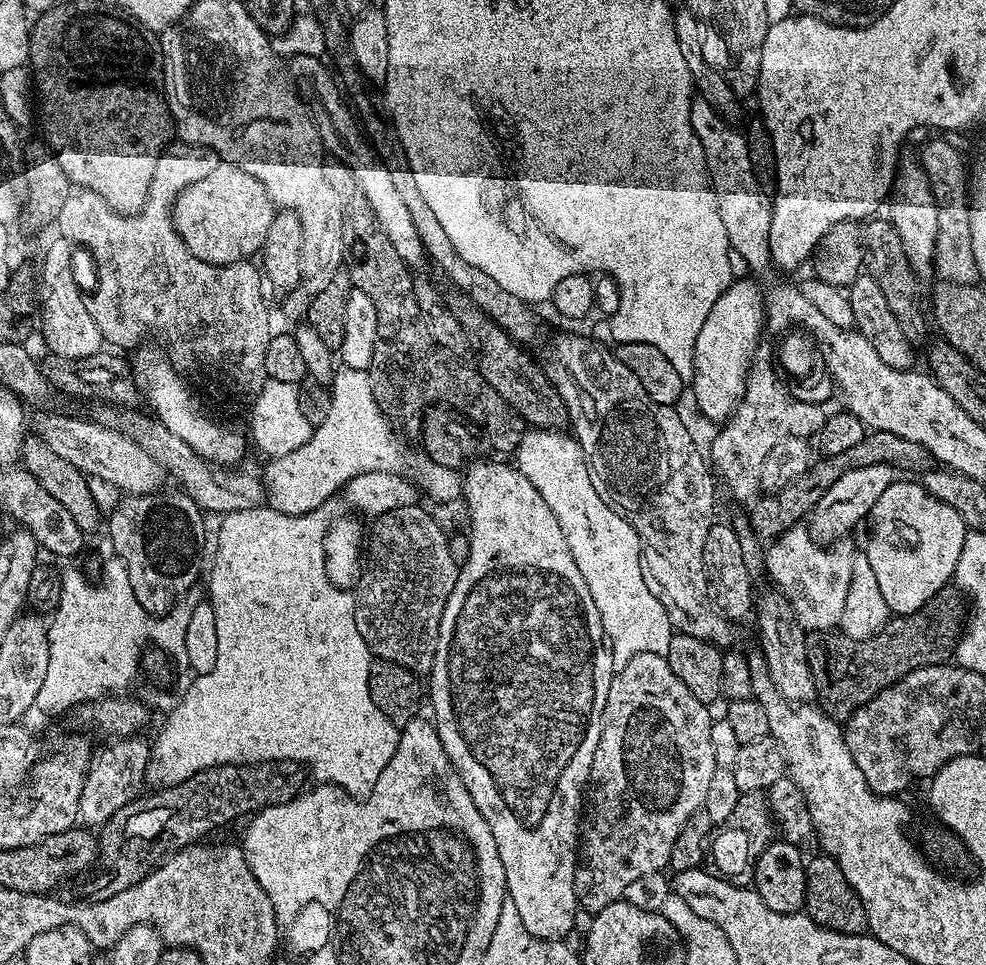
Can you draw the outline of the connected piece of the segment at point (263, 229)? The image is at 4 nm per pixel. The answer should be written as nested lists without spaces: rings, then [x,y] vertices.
[[[221,162],[206,178],[200,178],[180,193],[174,205],[175,231],[181,239],[188,243],[188,248],[202,262],[211,264],[239,264],[259,253],[266,242],[266,233],[270,230],[270,222],[274,222],[277,207],[272,203],[270,194],[266,194],[266,186],[254,178],[254,174],[246,174],[242,166],[234,166]]]

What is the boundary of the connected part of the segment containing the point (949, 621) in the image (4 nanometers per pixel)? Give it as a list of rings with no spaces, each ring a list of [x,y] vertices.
[[[949,586],[930,598],[922,610],[905,616],[893,615],[869,640],[855,640],[839,630],[809,631],[808,661],[819,708],[831,720],[847,722],[870,698],[894,686],[894,682],[906,678],[906,674],[951,661],[965,623],[965,597]]]

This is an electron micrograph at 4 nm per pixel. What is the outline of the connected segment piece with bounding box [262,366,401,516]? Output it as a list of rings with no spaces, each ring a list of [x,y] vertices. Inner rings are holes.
[[[337,367],[330,381],[329,409],[324,417],[312,429],[312,437],[298,450],[285,456],[278,456],[267,461],[262,479],[267,493],[267,507],[282,514],[297,516],[313,512],[315,508],[325,507],[332,495],[339,493],[345,484],[367,472],[394,472],[400,469],[400,440],[392,433],[393,425],[384,416],[374,398],[374,390],[367,372],[353,368]]]

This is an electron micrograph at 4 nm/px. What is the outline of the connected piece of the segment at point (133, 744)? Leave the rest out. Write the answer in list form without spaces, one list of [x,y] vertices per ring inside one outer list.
[[[143,735],[126,736],[116,738],[111,741],[109,748],[104,748],[95,753],[94,759],[88,770],[88,777],[84,780],[82,786],[82,798],[80,799],[79,823],[84,826],[101,826],[122,806],[131,804],[133,800],[145,791],[144,779],[150,776],[150,765],[152,762],[152,744],[144,741]]]

